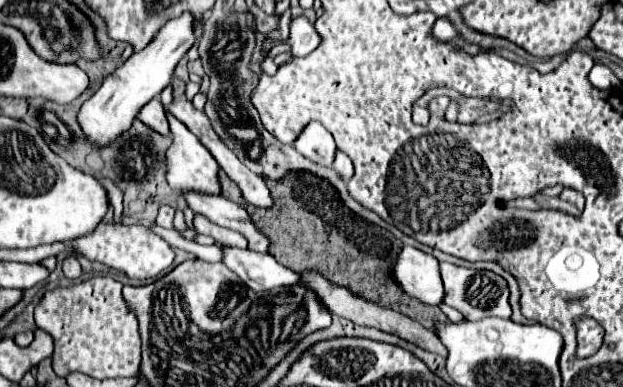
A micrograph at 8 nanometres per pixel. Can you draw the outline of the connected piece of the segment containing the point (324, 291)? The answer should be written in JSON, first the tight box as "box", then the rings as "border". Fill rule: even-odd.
{"box":[301,271,447,357],"border":[[[303,271],[301,273],[301,283],[305,283],[307,287],[311,287],[321,299],[323,303],[329,307],[331,313],[335,315],[341,315],[353,323],[359,323],[359,325],[365,325],[365,327],[375,327],[375,329],[381,329],[381,331],[387,331],[387,333],[393,333],[393,335],[399,335],[401,339],[409,341],[409,343],[415,343],[419,347],[423,347],[425,351],[431,351],[431,353],[437,353],[441,357],[447,357],[447,351],[445,351],[445,345],[441,345],[441,341],[437,341],[437,335],[429,329],[425,329],[423,325],[419,325],[417,321],[393,311],[393,309],[387,309],[387,307],[379,307],[377,303],[371,303],[367,299],[363,299],[361,295],[355,295],[351,289],[347,287],[341,287],[341,285],[335,285],[331,283],[329,279],[325,279],[319,271]]]}

